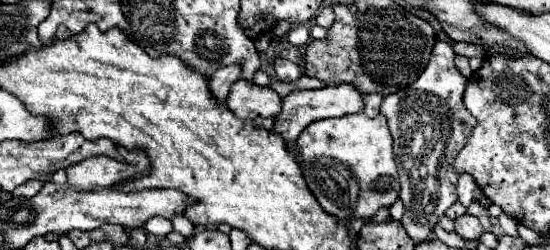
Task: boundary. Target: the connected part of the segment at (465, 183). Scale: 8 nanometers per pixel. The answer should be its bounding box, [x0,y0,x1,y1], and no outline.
[458,175,478,207]

